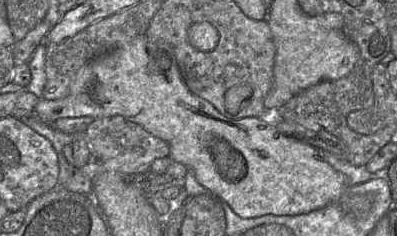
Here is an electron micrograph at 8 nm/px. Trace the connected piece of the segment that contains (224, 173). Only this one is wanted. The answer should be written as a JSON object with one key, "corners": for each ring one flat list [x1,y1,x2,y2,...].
{"corners":[[140,35,131,42,100,55,82,66,71,82,68,96,58,100,40,99,33,112,42,122,53,124,60,118,90,117,92,119,121,116,128,121,143,127,150,134,162,139,169,146,168,157,173,161,181,163,192,171,197,181,204,186,210,194,226,202,230,208,242,218,253,218,267,214,273,215,300,215,322,209,328,205,339,204,344,211,353,215,365,214,370,208,370,201,363,196,349,193,349,183,346,176,336,170,320,155,319,151,308,143,301,142,294,138,280,133,274,126,262,121,259,117,244,117,232,119,223,116,210,102,193,94,185,84,180,69,172,52,172,47,167,43,152,43,146,35]]}

